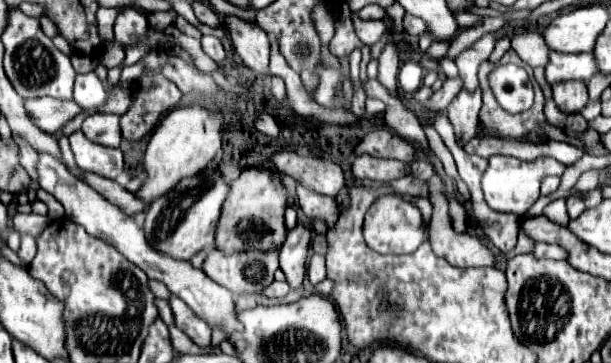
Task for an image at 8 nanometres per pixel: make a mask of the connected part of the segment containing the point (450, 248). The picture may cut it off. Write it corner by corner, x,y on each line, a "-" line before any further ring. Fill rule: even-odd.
438,175
432,177
432,181
428,181
428,199
432,201
432,221
430,221
430,245
434,249
434,253
438,257
444,257
450,265
454,267
496,267
496,257
492,255
492,251
488,247
484,247
480,243
478,237
472,235
460,235
452,229
450,225
450,217
448,217
448,201
444,195
444,185
440,181

